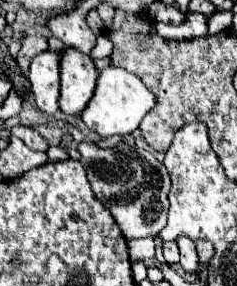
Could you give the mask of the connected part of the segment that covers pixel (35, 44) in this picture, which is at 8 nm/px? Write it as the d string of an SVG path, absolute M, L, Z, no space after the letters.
M27 36L27 38L23 38L21 50L19 50L19 54L17 54L17 64L19 64L21 72L25 74L25 72L29 70L29 62L31 62L37 54L41 54L41 52L45 52L45 50L47 50L47 38L43 38L43 36Z

